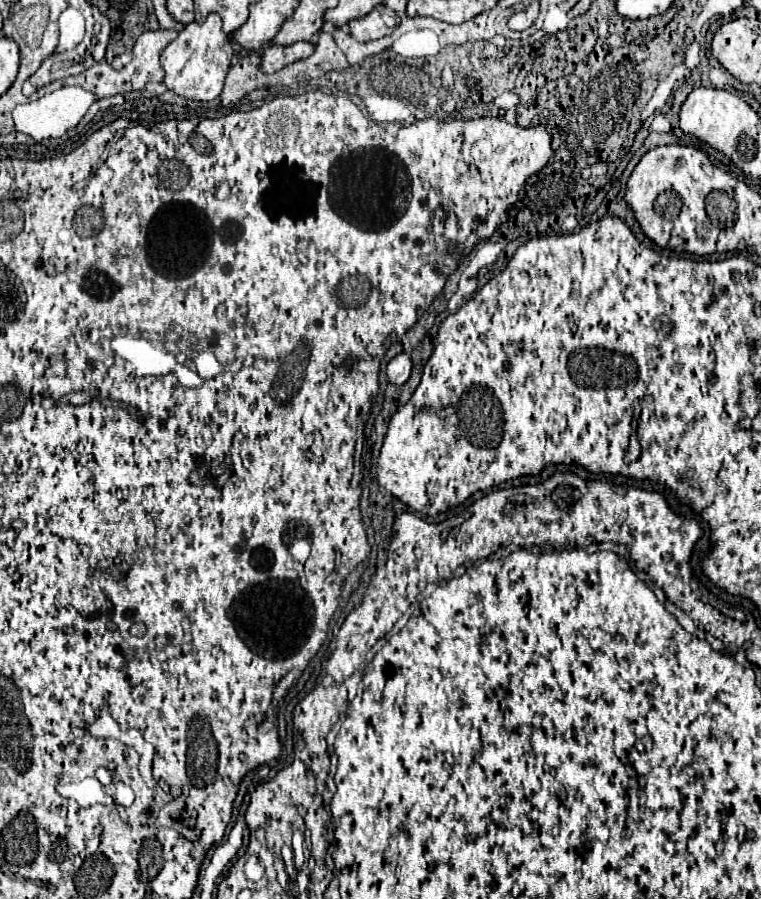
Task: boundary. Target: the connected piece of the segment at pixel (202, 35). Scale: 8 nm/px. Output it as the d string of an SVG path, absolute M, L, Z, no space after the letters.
M210 13L204 23L188 23L178 37L162 51L160 63L166 73L164 85L190 101L212 101L222 89L232 61L232 45L228 35L222 31L222 19L218 13Z

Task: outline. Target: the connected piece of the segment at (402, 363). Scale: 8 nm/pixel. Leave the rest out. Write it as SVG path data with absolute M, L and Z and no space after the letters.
M406 353L396 355L396 357L388 363L388 367L386 367L386 373L388 373L390 383L394 383L394 385L404 385L404 383L408 381L408 377L410 377L410 369L412 369L410 355L406 355Z

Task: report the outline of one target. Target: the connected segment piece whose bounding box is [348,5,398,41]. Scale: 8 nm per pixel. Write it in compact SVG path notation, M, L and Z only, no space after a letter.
M376 5L368 15L350 21L350 33L356 41L376 41L380 37L390 35L394 28L386 27L383 15L391 13L396 19L398 18L393 11L385 5Z

